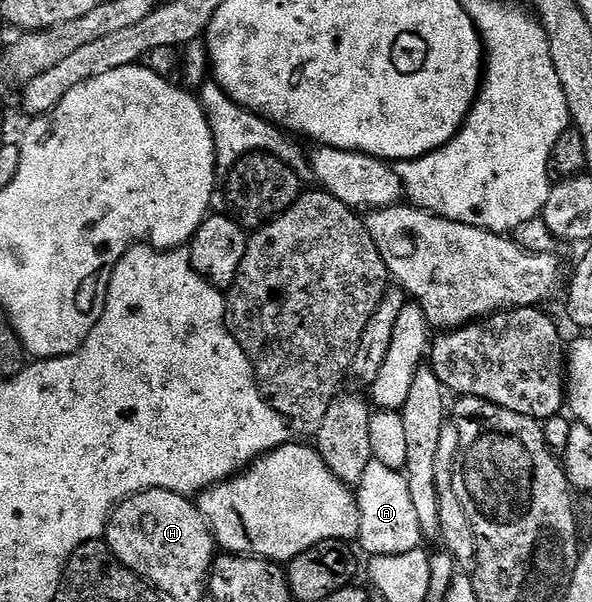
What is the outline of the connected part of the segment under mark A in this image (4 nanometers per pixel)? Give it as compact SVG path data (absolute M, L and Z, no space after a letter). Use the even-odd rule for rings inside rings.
M374 458L367 464L358 480L360 486L356 488L356 497L361 518L359 543L362 542L366 548L373 548L371 551L375 555L398 555L421 547L424 527L410 492L407 473L388 467Z

